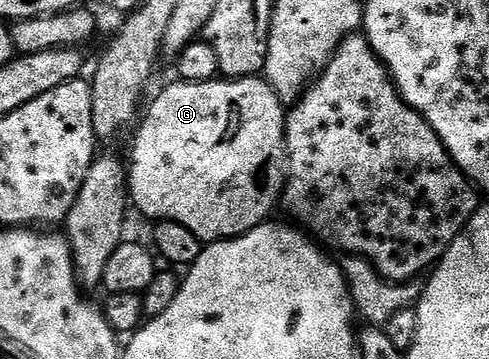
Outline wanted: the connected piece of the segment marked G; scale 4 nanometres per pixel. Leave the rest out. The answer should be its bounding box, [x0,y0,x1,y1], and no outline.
[127,76,287,244]

